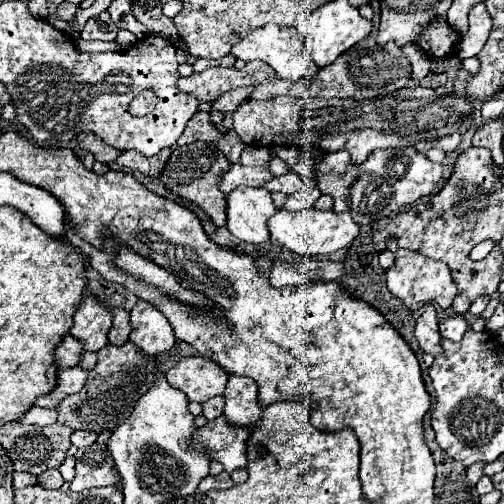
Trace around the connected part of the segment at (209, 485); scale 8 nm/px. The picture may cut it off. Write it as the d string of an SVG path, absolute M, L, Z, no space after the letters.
M226 472L218 474L218 476L206 476L200 484L198 484L198 492L200 494L206 494L208 490L226 490L226 488L232 488L232 480Z

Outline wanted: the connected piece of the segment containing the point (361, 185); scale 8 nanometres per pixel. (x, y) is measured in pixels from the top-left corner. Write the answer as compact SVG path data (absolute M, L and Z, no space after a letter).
M396 148L372 152L364 168L352 166L348 152L324 154L316 174L320 192L334 198L334 212L348 212L358 224L370 224L432 194L442 180L442 166L430 162L414 148Z

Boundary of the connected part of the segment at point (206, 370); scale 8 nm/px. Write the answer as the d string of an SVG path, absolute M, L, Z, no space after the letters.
M186 356L166 372L166 380L182 390L188 400L202 404L212 396L224 394L228 374L208 358Z

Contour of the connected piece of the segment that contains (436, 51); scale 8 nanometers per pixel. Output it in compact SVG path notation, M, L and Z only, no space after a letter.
M444 18L440 20L430 20L428 32L416 40L416 44L430 56L430 58L446 58L454 56L458 48L458 34L448 26Z

